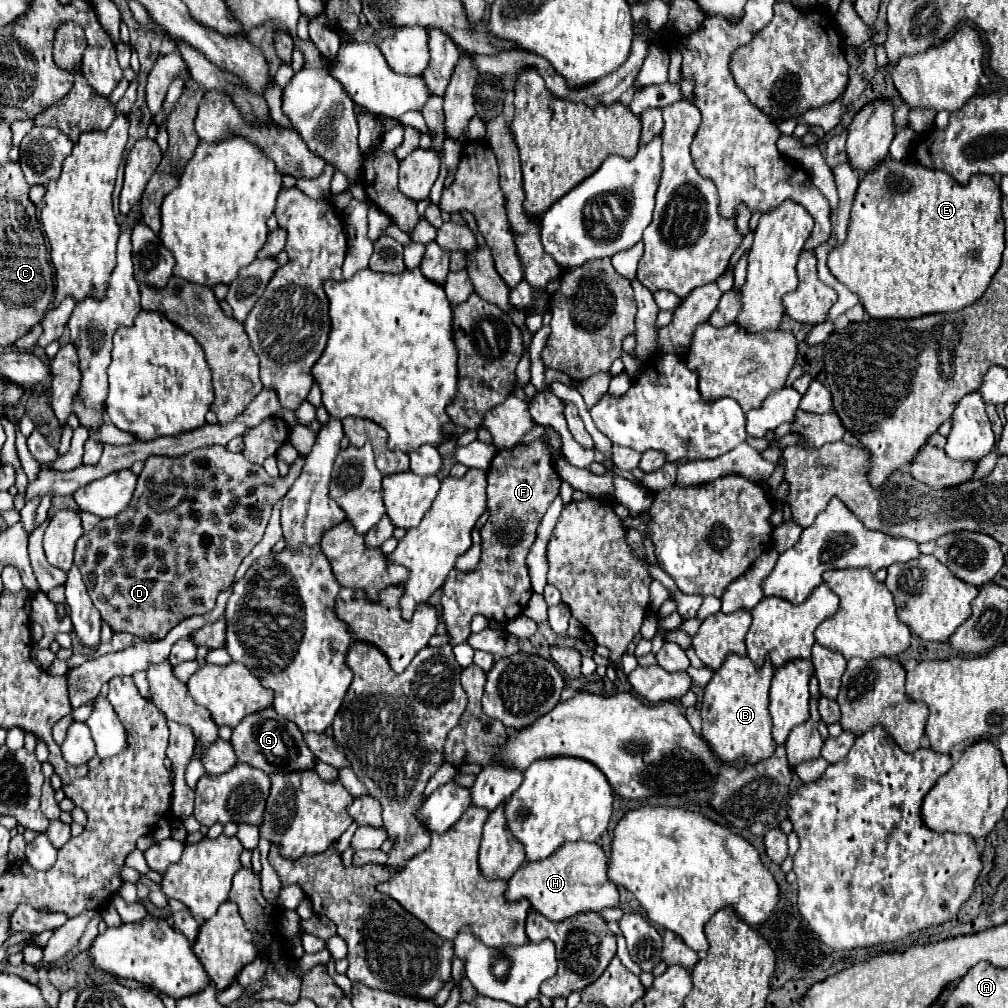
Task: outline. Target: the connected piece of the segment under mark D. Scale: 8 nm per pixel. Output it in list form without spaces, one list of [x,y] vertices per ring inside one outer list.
[[[222,445],[198,447],[182,457],[148,457],[138,475],[136,493],[126,513],[102,519],[96,529],[88,535],[84,533],[76,543],[74,563],[80,565],[88,593],[102,613],[102,619],[112,631],[164,639],[178,621],[190,615],[208,613],[214,607],[218,593],[232,585],[242,559],[262,539],[272,505],[286,495],[300,476],[304,463],[305,458],[298,455],[287,476],[272,479],[262,465],[250,463],[242,453],[232,453]]]

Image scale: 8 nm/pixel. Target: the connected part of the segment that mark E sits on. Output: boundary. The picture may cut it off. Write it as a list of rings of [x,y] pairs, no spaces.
[[[884,159],[884,161],[880,161],[880,165],[876,165],[876,169],[872,169],[870,173],[866,173],[862,177],[860,187],[856,191],[854,207],[850,213],[848,237],[838,249],[834,249],[828,255],[828,267],[838,281],[842,281],[850,291],[854,291],[860,297],[860,303],[872,317],[876,317],[876,319],[914,319],[914,317],[922,317],[922,315],[930,315],[930,313],[960,311],[966,305],[976,303],[982,297],[982,293],[988,289],[992,275],[998,271],[1004,247],[1006,247],[1006,239],[1004,239],[1004,221],[1002,221],[1002,193],[990,175],[974,175],[968,185],[958,185],[956,181],[952,181],[952,177],[948,173],[928,169],[916,161]]]

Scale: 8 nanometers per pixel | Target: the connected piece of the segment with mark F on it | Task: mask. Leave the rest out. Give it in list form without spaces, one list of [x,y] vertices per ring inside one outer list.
[[[544,437],[496,453],[488,469],[490,519],[480,529],[482,559],[472,573],[452,571],[442,587],[442,619],[452,637],[450,645],[468,639],[470,621],[476,613],[484,615],[488,621],[510,621],[524,611],[532,595],[526,555],[536,539],[536,529],[546,509],[560,493],[560,485],[562,479],[552,463]]]

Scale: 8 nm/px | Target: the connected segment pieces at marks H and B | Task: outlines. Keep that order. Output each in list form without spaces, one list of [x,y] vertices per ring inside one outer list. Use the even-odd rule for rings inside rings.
[[[566,841],[550,857],[542,861],[524,861],[520,865],[520,869],[508,881],[506,899],[518,901],[522,897],[526,897],[532,903],[532,907],[542,915],[546,915],[550,921],[564,921],[582,911],[602,911],[606,907],[618,907],[620,893],[618,893],[618,887],[606,877],[606,853],[602,851],[600,845],[588,843],[588,841]]]
[[[730,653],[730,657],[724,659],[722,667],[714,671],[712,681],[706,685],[706,693],[702,699],[702,737],[712,745],[712,749],[716,749],[716,757],[720,757],[722,763],[734,763],[740,757],[744,757],[746,761],[762,761],[774,753],[776,743],[772,739],[772,717],[768,711],[772,673],[774,665],[770,663],[770,659],[766,659],[764,665],[758,667],[748,657]]]

